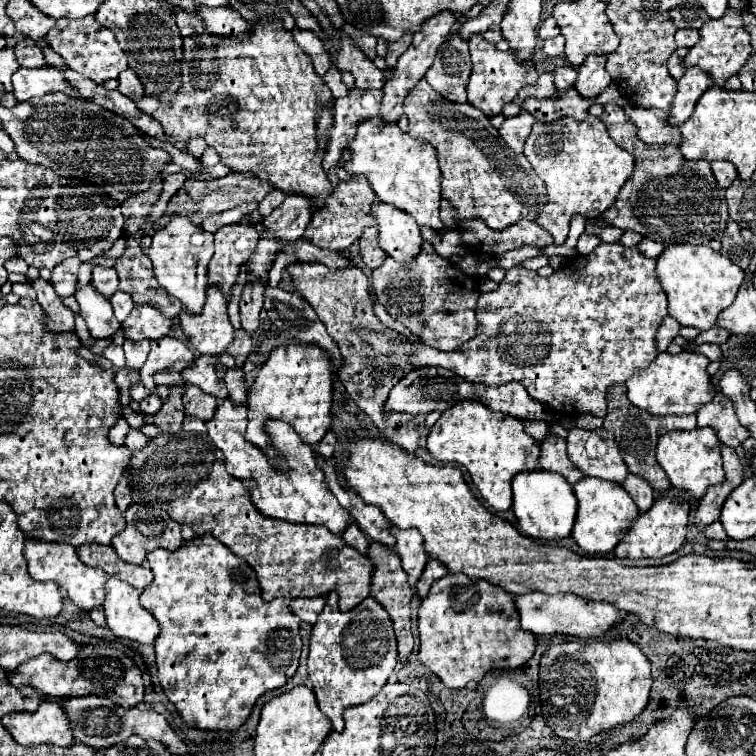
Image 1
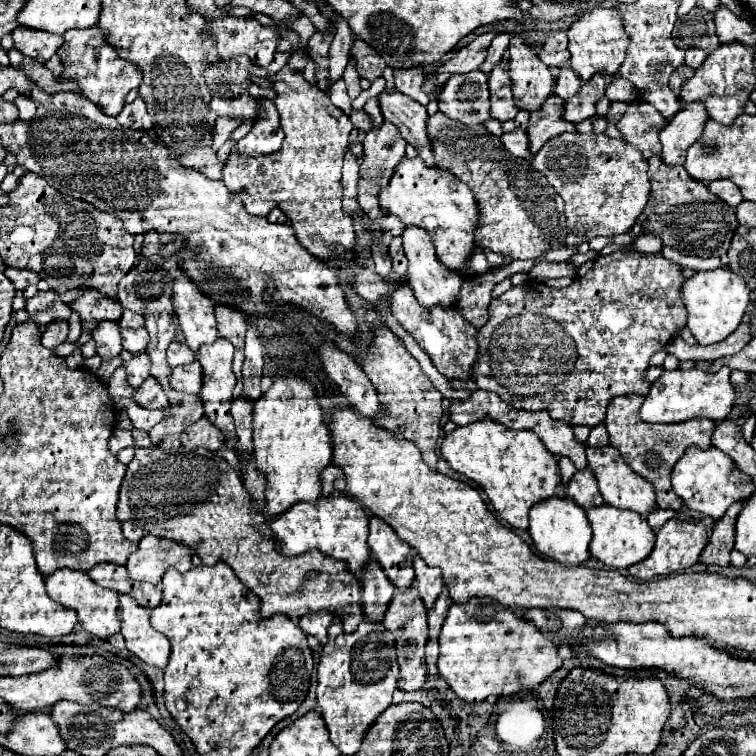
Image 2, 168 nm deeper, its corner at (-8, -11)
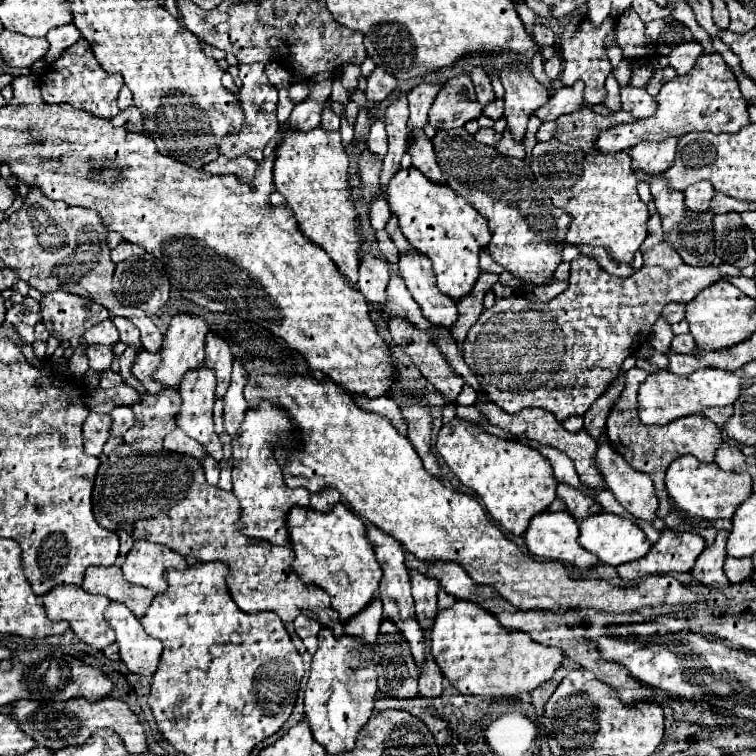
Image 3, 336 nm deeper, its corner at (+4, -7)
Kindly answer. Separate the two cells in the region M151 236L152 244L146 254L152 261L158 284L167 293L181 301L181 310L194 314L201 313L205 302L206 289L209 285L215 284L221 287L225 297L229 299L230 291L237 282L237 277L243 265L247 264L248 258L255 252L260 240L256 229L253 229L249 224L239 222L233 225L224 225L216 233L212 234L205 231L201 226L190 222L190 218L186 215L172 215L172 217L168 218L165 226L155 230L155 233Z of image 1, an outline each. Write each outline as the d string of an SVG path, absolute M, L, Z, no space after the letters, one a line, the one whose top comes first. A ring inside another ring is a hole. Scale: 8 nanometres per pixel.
M172 215L165 226L155 230L147 256L152 261L160 287L181 301L181 310L200 314L204 306L208 284L207 267L215 250L214 235L190 222L186 215Z
M241 222L220 227L214 235L215 250L207 267L208 284L218 285L229 299L237 277L260 240L256 229Z

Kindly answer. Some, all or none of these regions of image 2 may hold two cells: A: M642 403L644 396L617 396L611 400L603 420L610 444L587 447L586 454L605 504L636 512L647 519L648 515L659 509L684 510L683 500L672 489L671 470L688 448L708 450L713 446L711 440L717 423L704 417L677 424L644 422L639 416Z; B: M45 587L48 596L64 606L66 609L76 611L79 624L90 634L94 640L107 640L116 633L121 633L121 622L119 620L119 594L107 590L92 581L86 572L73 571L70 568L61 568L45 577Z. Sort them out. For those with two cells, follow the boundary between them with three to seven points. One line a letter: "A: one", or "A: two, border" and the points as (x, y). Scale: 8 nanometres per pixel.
A: two, border (610, 445), (613, 445), (619, 451), (629, 467), (651, 482), (659, 508)
B: one

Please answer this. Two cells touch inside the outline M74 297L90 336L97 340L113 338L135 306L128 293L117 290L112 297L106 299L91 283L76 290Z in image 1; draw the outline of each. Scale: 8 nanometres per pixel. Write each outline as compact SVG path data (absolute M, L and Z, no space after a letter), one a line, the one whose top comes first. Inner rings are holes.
M91 283L76 290L74 297L80 306L79 314L84 318L90 336L97 340L113 338L121 328L121 323L116 320L109 299L103 297Z
M117 290L112 294L112 297L109 297L109 304L112 304L114 316L120 323L130 315L132 308L135 306L132 297L122 290Z

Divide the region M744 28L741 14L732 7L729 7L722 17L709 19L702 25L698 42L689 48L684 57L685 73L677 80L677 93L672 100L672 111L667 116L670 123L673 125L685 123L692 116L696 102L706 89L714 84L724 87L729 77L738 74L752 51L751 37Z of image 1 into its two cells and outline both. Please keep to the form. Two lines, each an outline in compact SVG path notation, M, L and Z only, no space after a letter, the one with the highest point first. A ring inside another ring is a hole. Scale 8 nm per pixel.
M729 7L722 17L706 21L699 30L698 42L694 47L689 48L686 57L684 57L685 68L700 67L712 76L714 84L724 87L729 77L738 74L752 51L751 37L744 28L741 14L732 7Z
M693 66L685 68L685 73L677 80L677 93L672 100L672 111L667 118L673 125L685 123L692 116L696 102L702 93L714 85L712 76Z

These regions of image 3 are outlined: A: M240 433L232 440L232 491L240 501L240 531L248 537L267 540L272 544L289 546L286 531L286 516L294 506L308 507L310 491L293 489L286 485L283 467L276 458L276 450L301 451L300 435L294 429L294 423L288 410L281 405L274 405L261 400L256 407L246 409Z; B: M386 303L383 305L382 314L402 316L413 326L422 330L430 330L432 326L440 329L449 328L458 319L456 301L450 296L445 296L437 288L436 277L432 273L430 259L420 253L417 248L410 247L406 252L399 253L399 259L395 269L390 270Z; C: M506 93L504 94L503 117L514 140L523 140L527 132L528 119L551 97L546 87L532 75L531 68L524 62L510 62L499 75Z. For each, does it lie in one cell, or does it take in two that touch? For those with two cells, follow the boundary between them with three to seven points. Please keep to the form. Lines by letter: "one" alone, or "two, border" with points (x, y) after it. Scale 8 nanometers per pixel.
A: one
B: two, border (395, 268), (423, 317), (431, 326)
C: one

